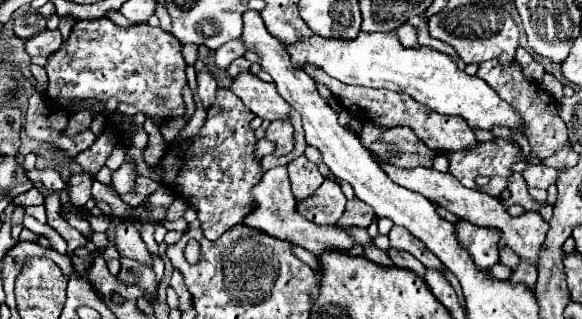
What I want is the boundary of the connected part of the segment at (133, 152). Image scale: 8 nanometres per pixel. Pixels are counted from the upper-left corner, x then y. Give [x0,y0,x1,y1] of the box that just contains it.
[120,89,262,241]

